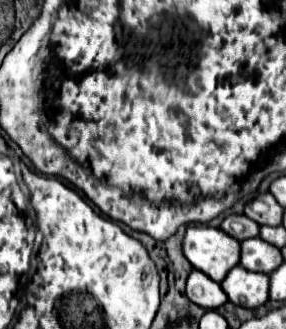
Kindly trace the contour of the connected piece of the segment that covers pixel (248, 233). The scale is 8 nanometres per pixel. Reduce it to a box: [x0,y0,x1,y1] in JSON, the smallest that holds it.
[221,214,259,240]

